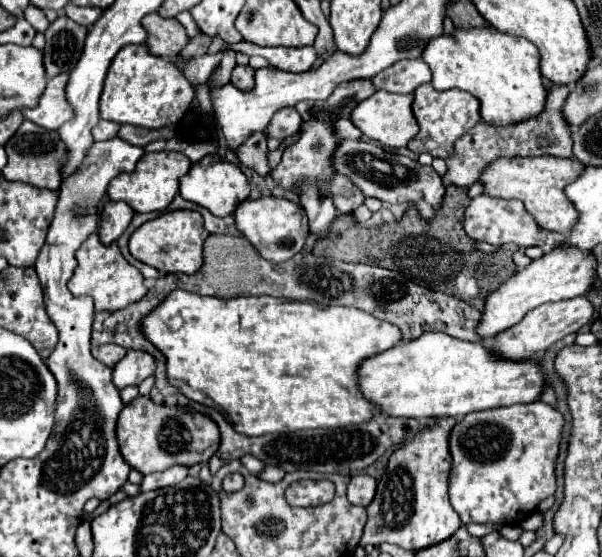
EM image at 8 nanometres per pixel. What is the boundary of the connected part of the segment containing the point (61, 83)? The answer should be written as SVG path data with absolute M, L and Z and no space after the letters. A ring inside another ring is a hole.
M58 74L50 78L46 90L40 96L38 106L22 110L24 118L48 130L58 130L64 122L68 122L68 118L74 116L74 108L66 100L66 84L68 74Z

